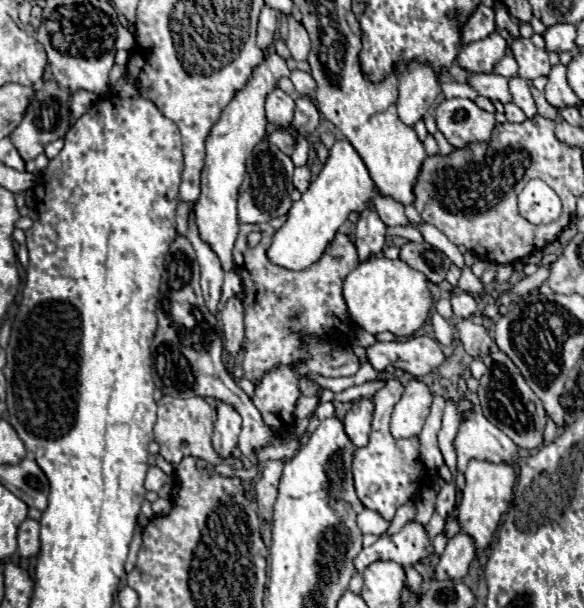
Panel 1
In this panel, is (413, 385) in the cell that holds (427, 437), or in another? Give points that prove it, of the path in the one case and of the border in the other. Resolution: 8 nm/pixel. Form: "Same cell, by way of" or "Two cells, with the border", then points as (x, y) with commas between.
Two cells, with the border (418, 436), (430, 414), (433, 395)

